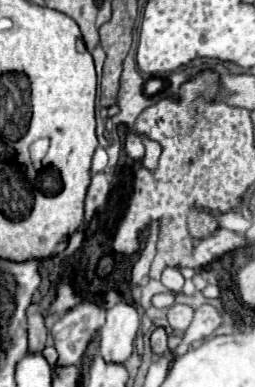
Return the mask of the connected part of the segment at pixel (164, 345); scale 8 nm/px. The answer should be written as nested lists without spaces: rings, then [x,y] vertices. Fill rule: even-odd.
[[[156,326],[152,330],[152,336],[150,336],[150,348],[154,354],[158,356],[164,356],[168,352],[168,334],[164,330],[164,326]]]

